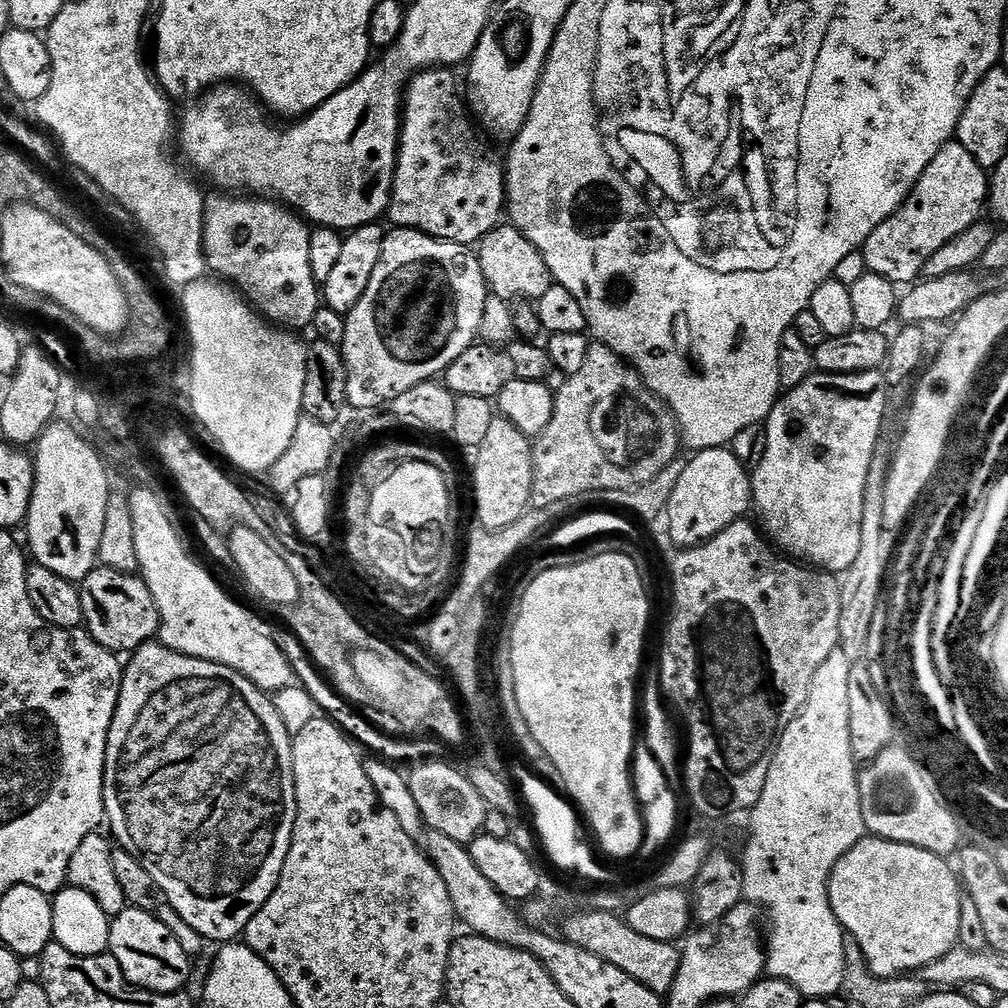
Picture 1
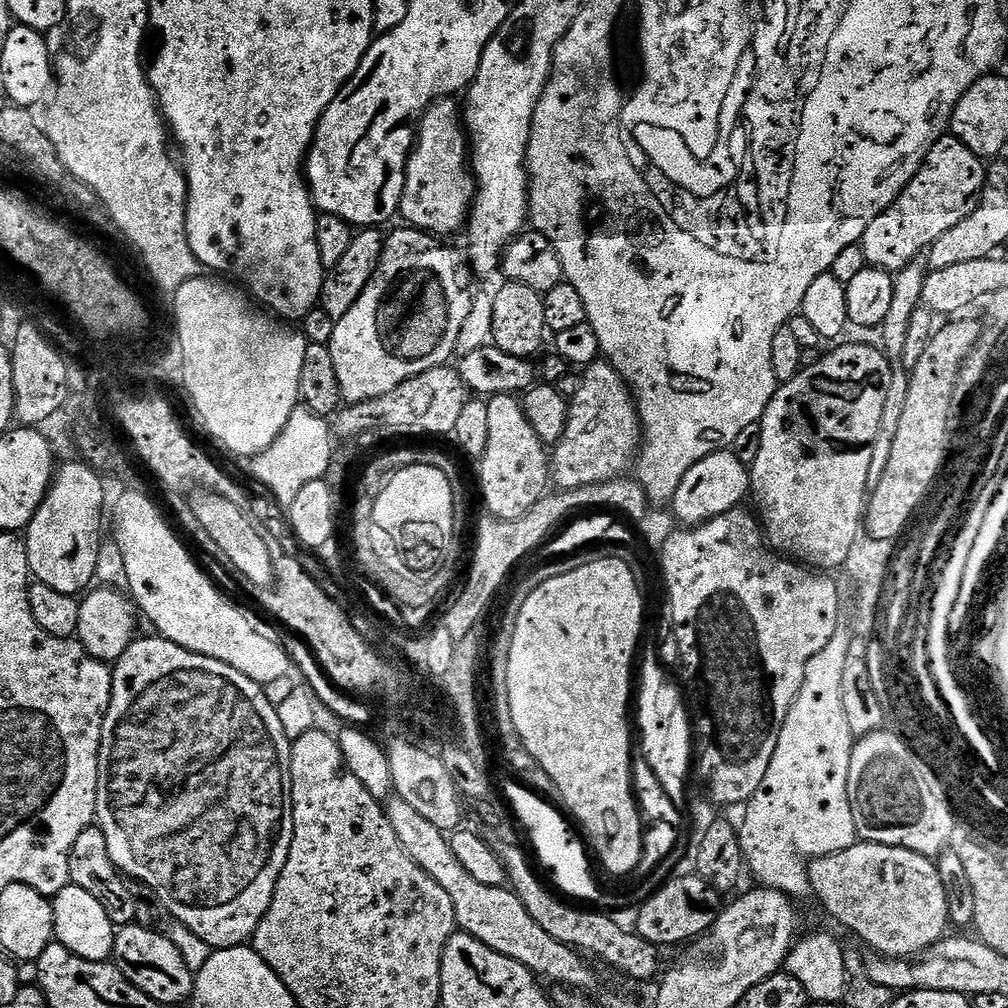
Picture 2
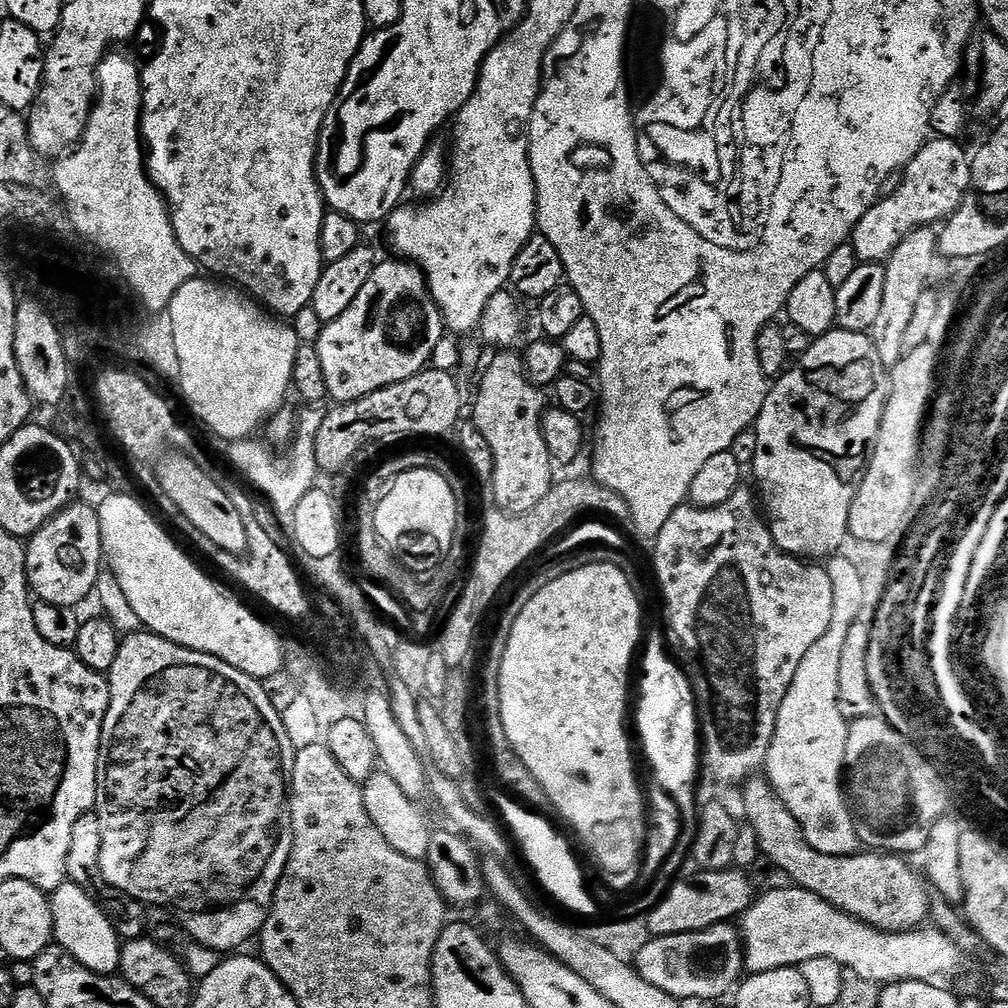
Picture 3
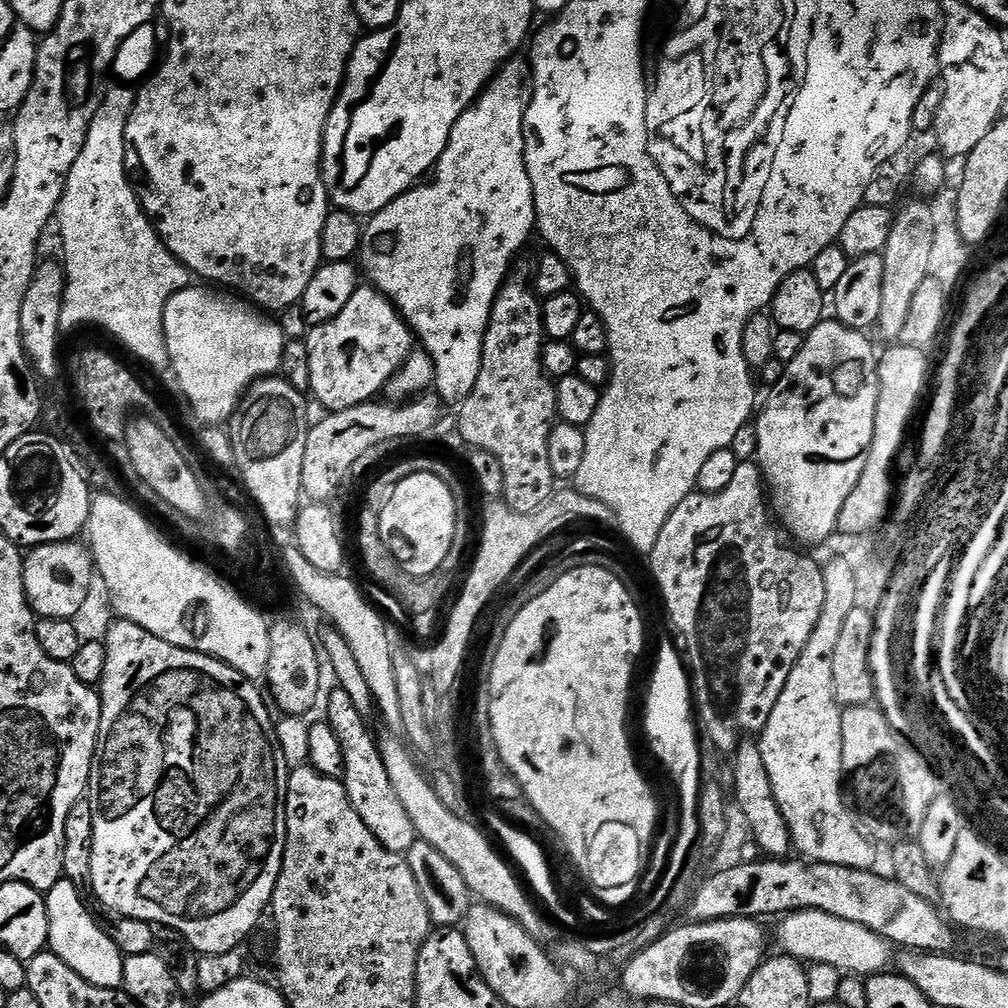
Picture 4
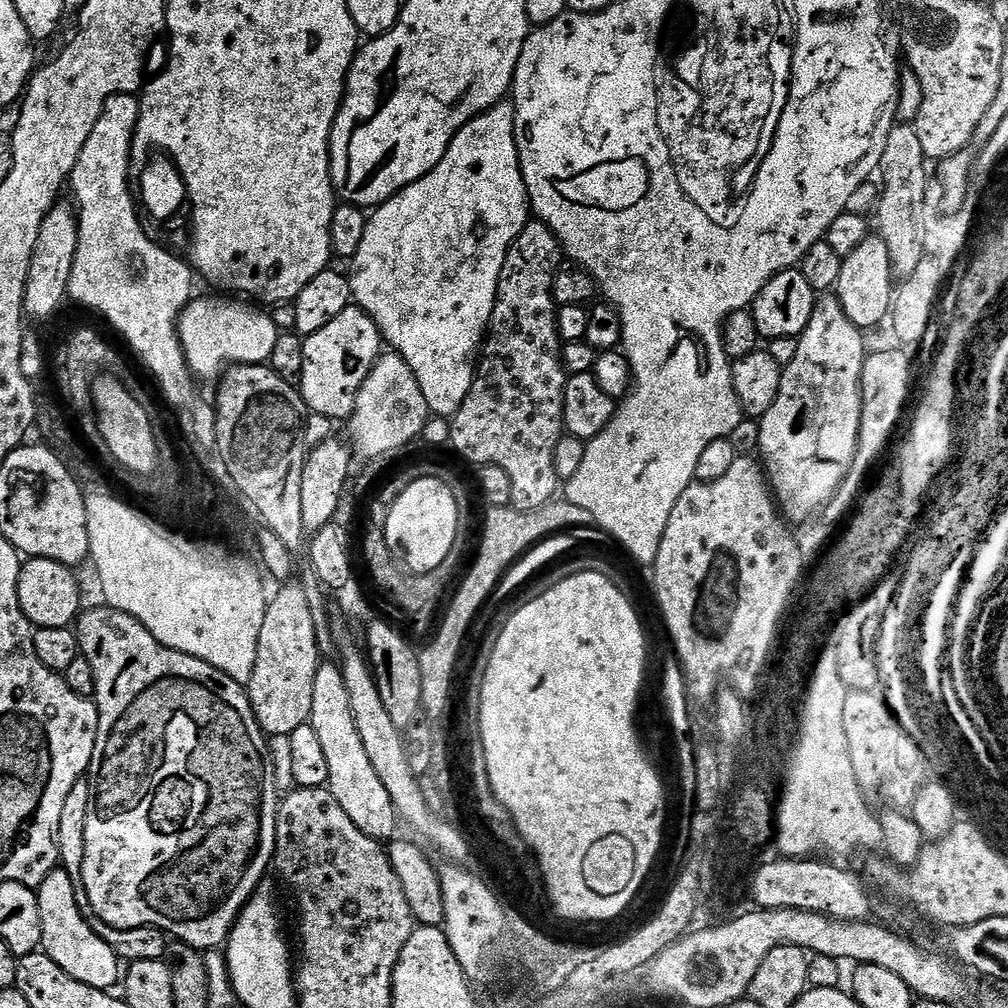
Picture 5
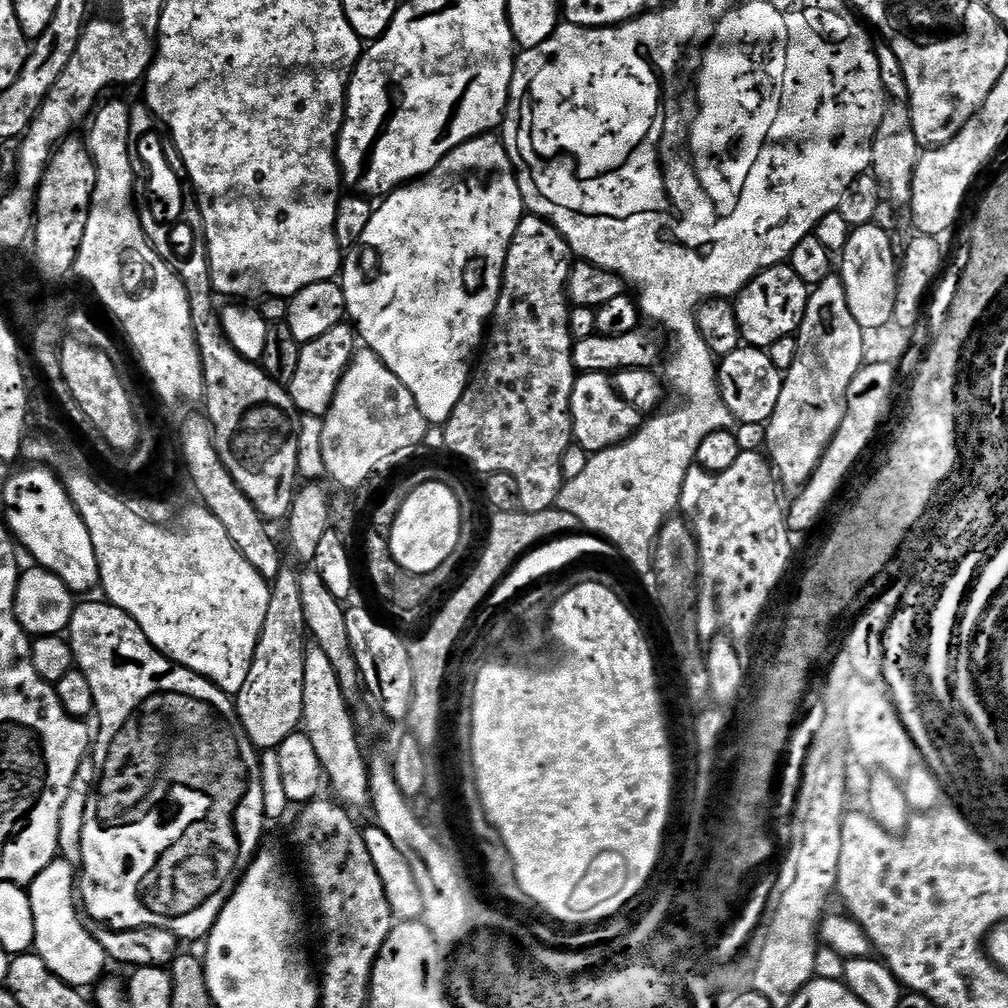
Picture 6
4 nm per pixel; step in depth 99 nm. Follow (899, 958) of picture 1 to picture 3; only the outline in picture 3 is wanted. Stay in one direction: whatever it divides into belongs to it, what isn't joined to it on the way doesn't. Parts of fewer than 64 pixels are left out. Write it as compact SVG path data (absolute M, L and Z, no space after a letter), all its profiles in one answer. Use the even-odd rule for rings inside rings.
M766 778L745 780L742 789L746 806L745 821L756 835L761 854L774 867L781 868L795 887L812 892L840 912L883 932L910 932L929 919L929 889L921 873L917 869L916 873L904 861L907 859L896 854L881 854L876 850L864 850L850 856L822 854L810 846L802 826L798 826L798 818L786 810L770 781Z

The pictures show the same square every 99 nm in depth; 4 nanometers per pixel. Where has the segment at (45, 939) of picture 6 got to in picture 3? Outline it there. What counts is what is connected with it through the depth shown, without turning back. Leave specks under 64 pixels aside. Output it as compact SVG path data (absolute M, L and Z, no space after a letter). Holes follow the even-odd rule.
M65 882L51 893L50 903L55 943L78 962L82 962L86 970L94 970L103 976L113 975L120 967L122 941L106 914L102 914L99 906L90 898L90 894L86 894L86 890L82 890L77 884Z

